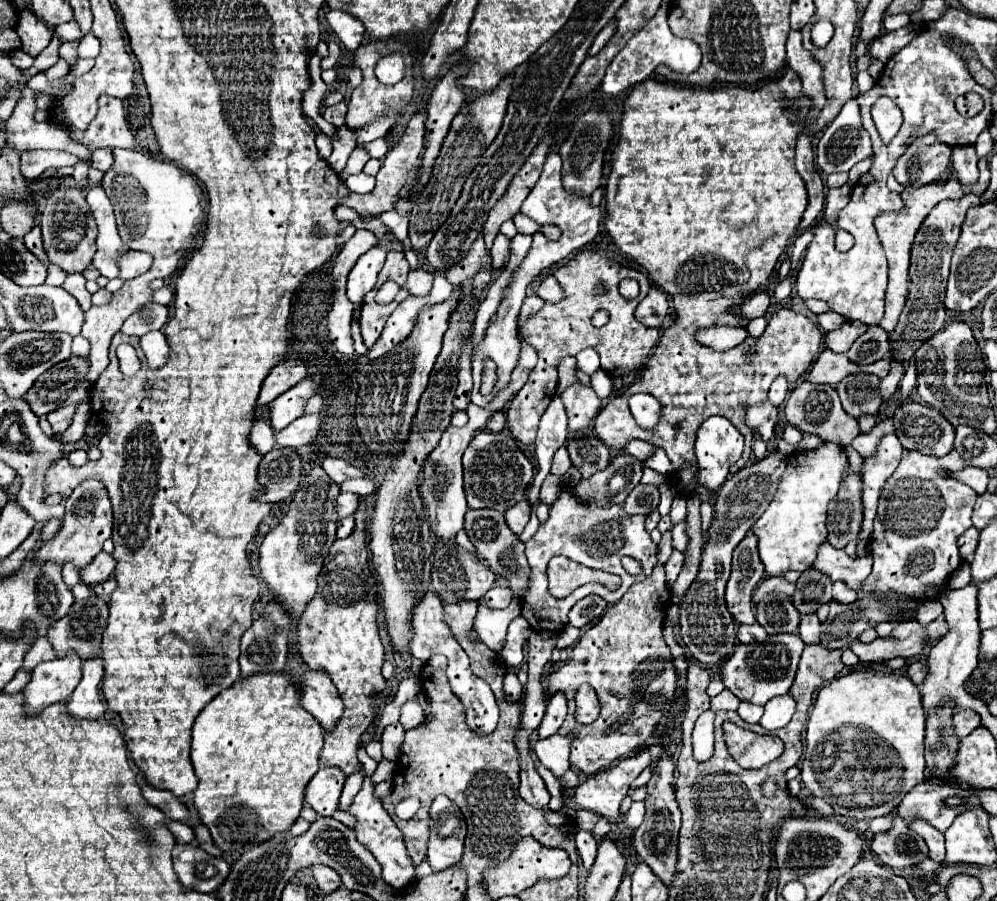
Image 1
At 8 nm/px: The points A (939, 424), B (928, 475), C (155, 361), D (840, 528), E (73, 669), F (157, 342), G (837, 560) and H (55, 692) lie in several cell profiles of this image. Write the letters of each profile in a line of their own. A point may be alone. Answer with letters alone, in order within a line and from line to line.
A
B
C F
D
E H
G

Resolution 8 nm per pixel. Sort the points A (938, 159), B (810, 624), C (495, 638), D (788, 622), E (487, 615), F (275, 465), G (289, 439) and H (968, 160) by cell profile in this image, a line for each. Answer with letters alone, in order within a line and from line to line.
A
B
C E
D
F
G
H

